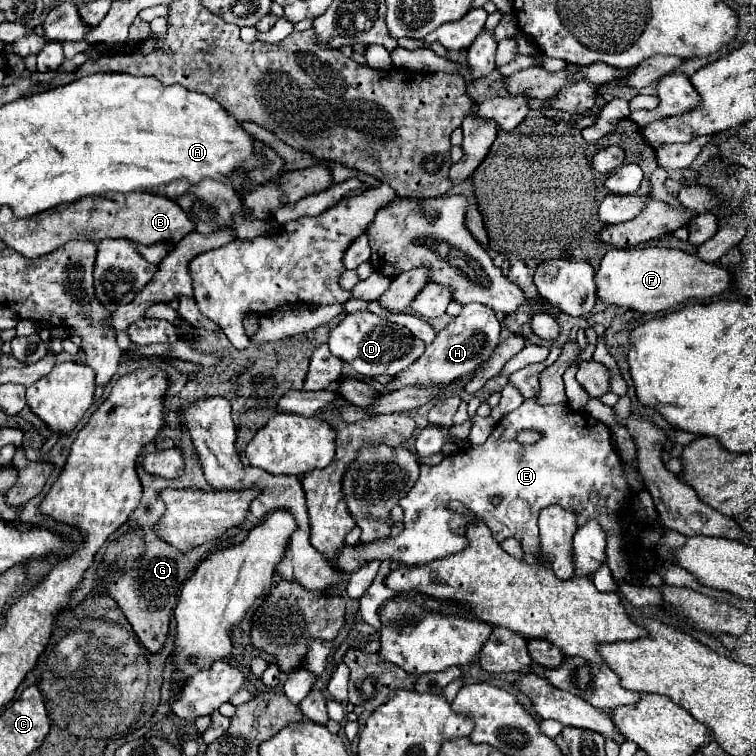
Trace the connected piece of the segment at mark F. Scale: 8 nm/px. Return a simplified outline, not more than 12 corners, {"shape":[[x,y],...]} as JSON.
{"shape":[[612,247],[596,273],[608,305],[660,313],[714,297],[732,275],[698,255]]}

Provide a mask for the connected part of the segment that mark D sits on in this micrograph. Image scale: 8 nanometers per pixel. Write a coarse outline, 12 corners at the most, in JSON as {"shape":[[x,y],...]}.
{"shape":[[348,313],[328,337],[358,375],[396,375],[424,351],[406,327]]}

